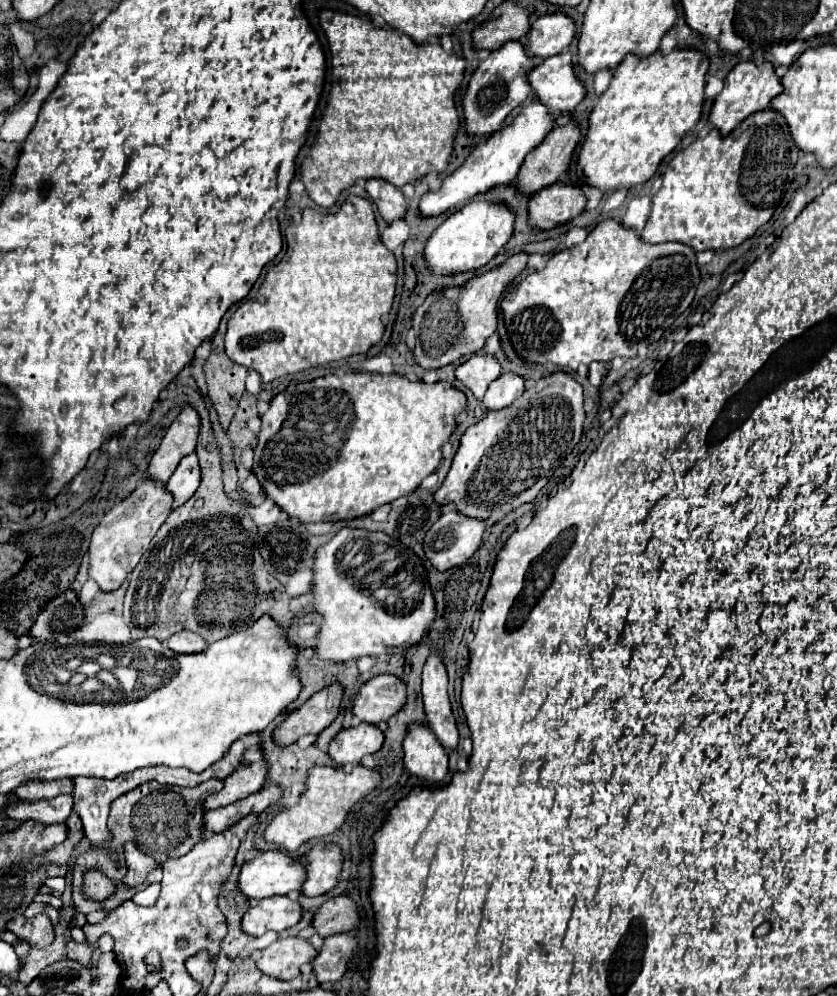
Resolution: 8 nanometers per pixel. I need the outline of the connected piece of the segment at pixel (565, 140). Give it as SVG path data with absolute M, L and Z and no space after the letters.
M574 120L566 126L554 128L544 138L544 142L536 150L532 150L532 154L528 154L528 158L524 160L516 178L516 188L522 194L532 196L544 186L558 182L560 176L568 172L580 136L580 126Z

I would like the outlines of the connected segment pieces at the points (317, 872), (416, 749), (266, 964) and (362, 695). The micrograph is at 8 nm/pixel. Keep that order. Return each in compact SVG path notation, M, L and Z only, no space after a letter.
M316 844L308 854L306 854L306 870L308 878L302 886L302 894L306 896L320 896L336 888L340 874L342 874L342 850L338 844Z
M412 724L404 738L404 766L410 776L434 786L448 776L448 752L426 726Z
M280 938L260 952L256 966L274 978L292 980L302 974L302 966L316 958L318 950L304 938Z
M382 674L374 676L360 688L352 704L352 712L362 722L378 724L398 714L404 704L406 704L406 682L398 676Z

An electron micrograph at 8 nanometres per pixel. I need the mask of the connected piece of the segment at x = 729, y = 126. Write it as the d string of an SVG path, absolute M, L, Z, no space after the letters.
M740 62L728 72L728 76L724 80L724 90L714 100L714 106L712 106L712 112L710 112L710 122L714 124L714 128L720 130L720 134L726 136L748 114L754 114L758 110L768 108L770 100L774 96L778 96L780 92L782 92L782 84L780 84L780 78L776 76L772 62L762 62L762 64Z

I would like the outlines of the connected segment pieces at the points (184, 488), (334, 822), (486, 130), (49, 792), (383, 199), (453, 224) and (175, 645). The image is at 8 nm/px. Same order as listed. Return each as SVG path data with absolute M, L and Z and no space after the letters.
M188 454L186 458L182 458L176 472L168 480L168 490L172 490L172 494L174 494L174 508L184 504L196 492L198 484L200 484L198 456Z
M362 764L352 766L350 770L332 768L332 766L314 766L314 768L310 768L310 776L306 780L306 792L302 794L300 802L292 808L286 808L284 812L280 812L266 828L264 838L268 842L274 842L274 844L294 852L312 838L322 838L326 834L332 834L344 826L350 808L356 802L360 802L362 798L366 798L374 788L378 788L380 782L382 782L380 772L370 770Z
M510 40L502 44L498 50L492 50L484 62L480 62L478 70L470 78L468 90L462 100L468 134L484 138L494 130L502 128L500 124L504 122L504 118L532 94L528 76L534 70L534 66L536 60L526 54L526 48L520 40Z
M64 778L60 782L28 782L28 786L18 786L12 794L20 800L42 800L42 798L54 798L58 794L72 794L74 780Z
M368 180L366 190L376 204L380 216L390 224L394 220L402 220L408 210L408 200L404 198L402 190L392 186L386 180Z
M472 200L458 212L450 214L430 236L424 256L432 272L436 274L458 274L476 270L488 264L502 246L512 238L516 214L504 202L480 202Z
M180 630L176 632L174 636L170 636L166 640L166 646L174 652L180 652L180 654L192 654L192 652L200 652L200 650L206 650L208 644L204 642L204 638L192 630Z

